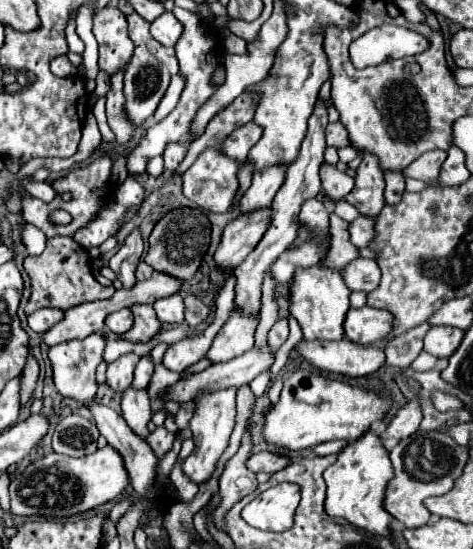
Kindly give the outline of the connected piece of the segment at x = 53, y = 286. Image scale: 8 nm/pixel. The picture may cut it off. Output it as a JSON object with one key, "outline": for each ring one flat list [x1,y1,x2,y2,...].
{"outline":[[56,236,48,240,46,250,40,256,28,256,24,260,24,270,30,278,30,298,24,308,26,314,34,312,36,308,68,310,82,302,110,298,116,292,112,286,102,286,100,282,96,282,88,252,80,248,80,244,76,244,72,238,64,238,64,236]]}

